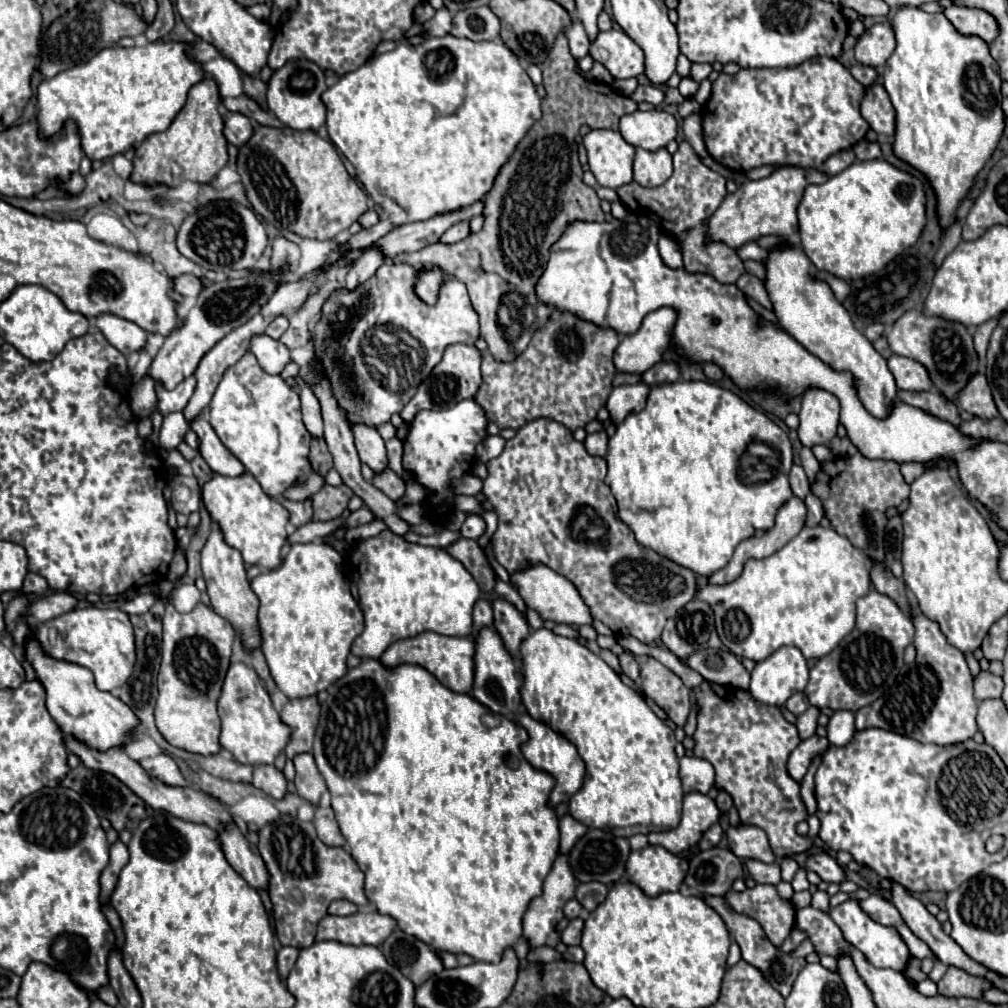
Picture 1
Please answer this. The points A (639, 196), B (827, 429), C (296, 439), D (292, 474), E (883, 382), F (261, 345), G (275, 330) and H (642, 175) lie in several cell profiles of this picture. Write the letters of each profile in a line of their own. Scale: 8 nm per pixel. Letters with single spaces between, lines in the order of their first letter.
A
B
C D
E
F
G
H

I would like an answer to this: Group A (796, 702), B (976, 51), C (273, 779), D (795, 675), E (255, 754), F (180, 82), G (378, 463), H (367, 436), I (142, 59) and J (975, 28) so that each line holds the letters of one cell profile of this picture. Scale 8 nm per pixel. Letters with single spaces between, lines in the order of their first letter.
A
B
C
D
E
F I
G H
J

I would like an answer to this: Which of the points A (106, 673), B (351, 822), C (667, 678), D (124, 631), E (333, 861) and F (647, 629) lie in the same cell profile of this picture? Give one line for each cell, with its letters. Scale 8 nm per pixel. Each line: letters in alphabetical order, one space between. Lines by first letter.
A D
B
C
E
F

